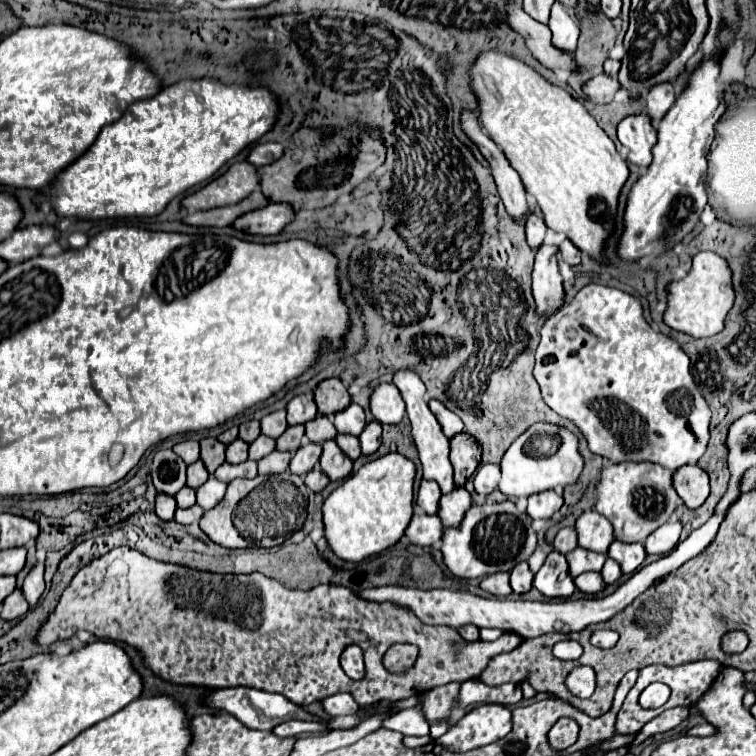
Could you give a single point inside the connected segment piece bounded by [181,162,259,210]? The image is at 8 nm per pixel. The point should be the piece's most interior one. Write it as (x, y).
(240, 180)

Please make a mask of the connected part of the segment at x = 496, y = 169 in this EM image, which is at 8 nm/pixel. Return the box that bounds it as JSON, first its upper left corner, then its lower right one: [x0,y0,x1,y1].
[461,110,527,220]

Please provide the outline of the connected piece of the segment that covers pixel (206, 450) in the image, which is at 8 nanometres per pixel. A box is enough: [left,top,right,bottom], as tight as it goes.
[201,438,225,474]

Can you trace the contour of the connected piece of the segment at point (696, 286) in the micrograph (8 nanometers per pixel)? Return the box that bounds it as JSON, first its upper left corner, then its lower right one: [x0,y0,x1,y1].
[663,252,733,338]

